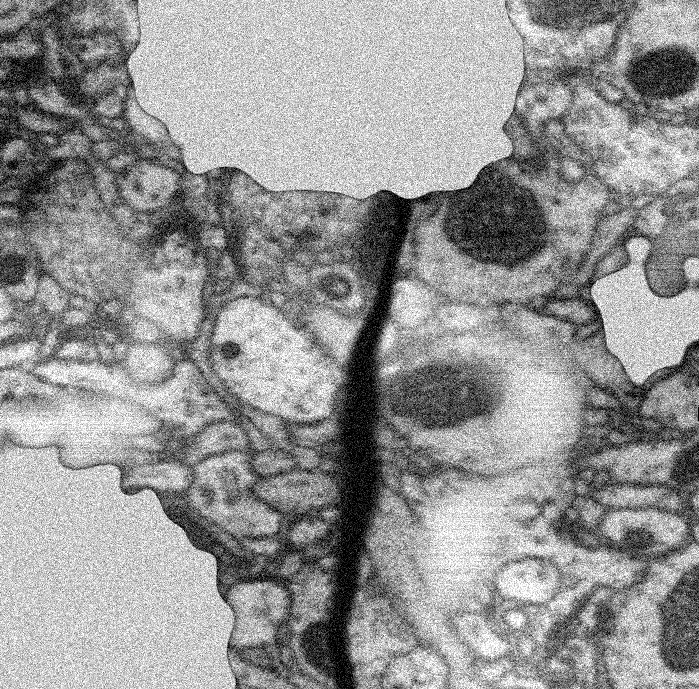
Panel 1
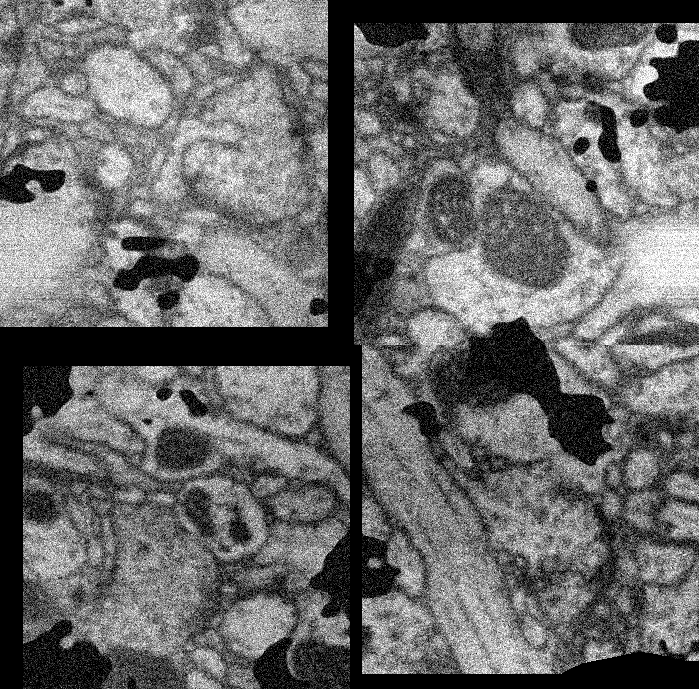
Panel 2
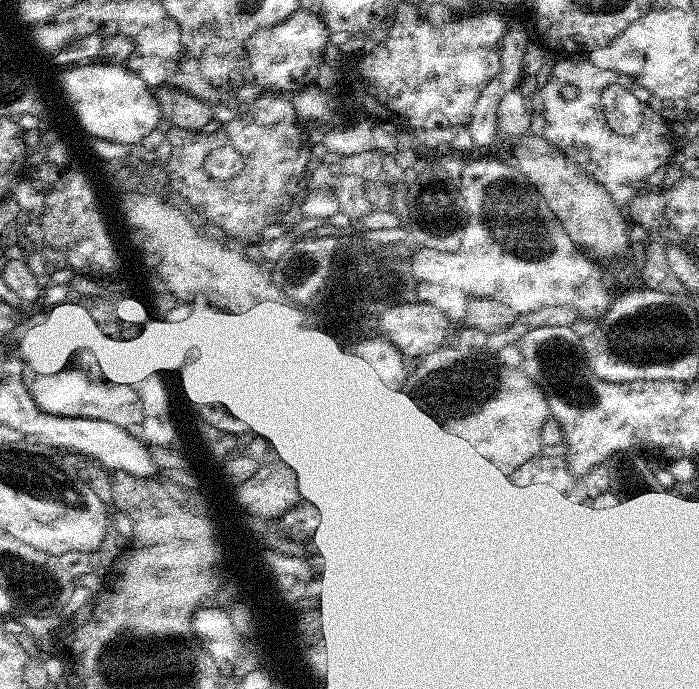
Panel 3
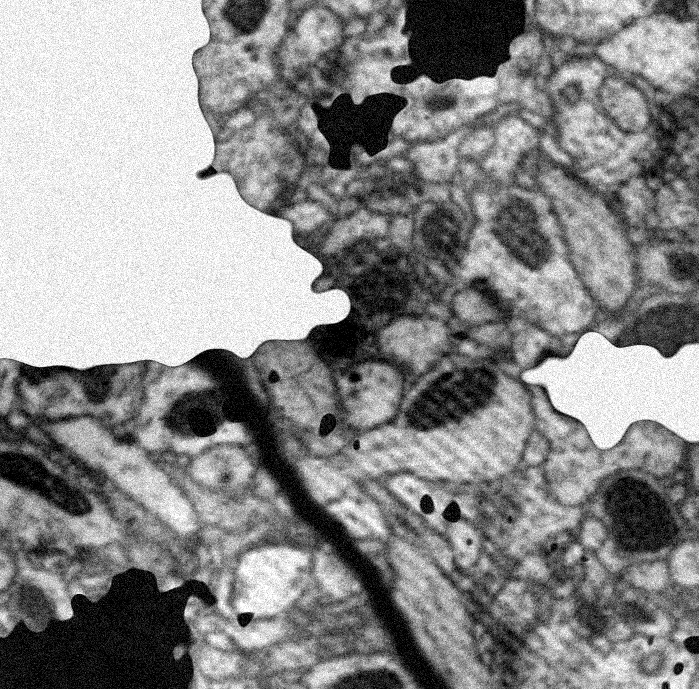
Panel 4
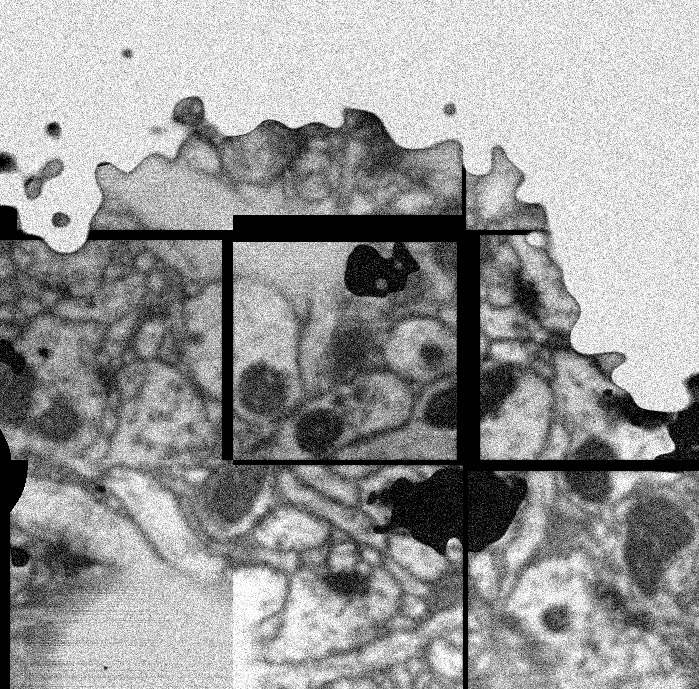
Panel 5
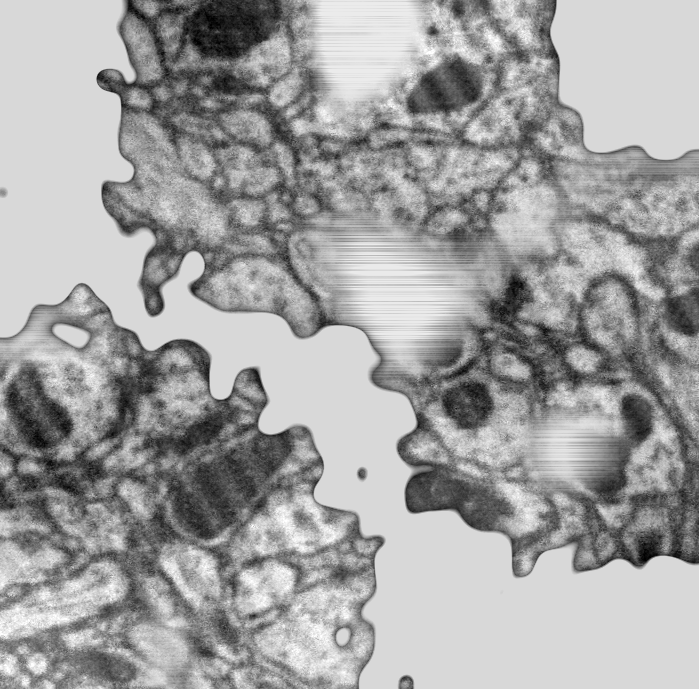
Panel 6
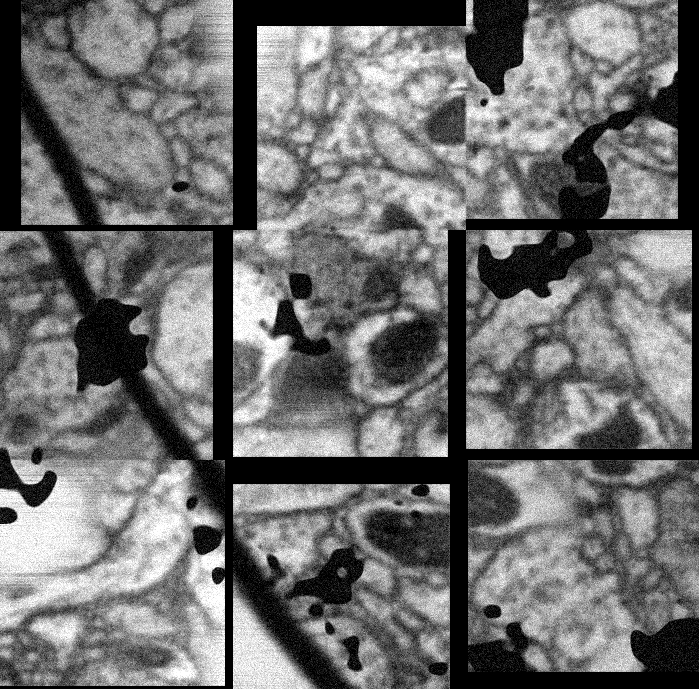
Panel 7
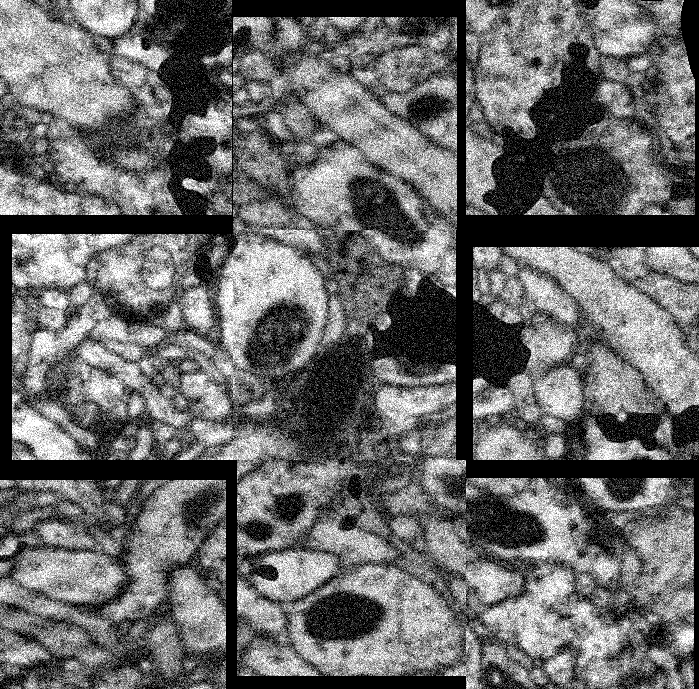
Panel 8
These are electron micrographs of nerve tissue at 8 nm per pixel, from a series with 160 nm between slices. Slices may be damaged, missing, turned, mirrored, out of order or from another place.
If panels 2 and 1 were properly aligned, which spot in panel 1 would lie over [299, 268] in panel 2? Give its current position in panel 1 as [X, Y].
[339, 287]

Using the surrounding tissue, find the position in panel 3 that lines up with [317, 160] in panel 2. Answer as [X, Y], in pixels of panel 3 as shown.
[319, 187]

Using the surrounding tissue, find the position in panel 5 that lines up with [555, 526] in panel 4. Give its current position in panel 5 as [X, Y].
[575, 523]

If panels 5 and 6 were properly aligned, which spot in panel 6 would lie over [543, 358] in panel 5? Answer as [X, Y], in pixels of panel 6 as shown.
[530, 353]

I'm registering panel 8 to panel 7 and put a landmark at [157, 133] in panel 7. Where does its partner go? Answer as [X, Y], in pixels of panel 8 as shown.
[152, 112]

